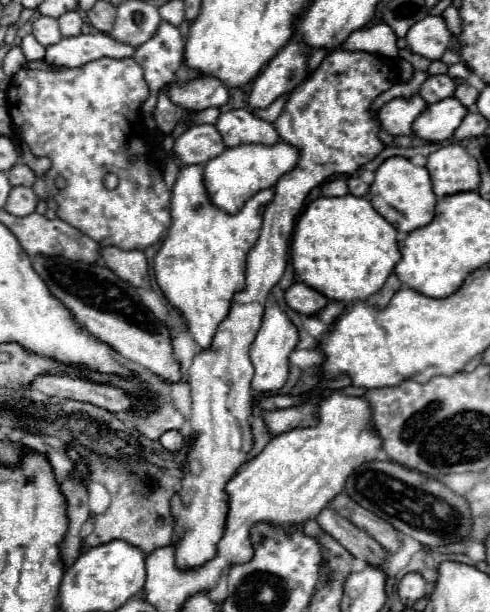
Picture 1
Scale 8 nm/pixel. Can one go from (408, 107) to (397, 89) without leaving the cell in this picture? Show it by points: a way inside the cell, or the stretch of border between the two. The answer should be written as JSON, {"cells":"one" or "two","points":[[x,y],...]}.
{"cells":"two","points":[[376,116],[378,110],[380,110],[380,108],[382,108],[382,106],[386,102],[392,100],[392,98],[410,97],[418,93]]}

